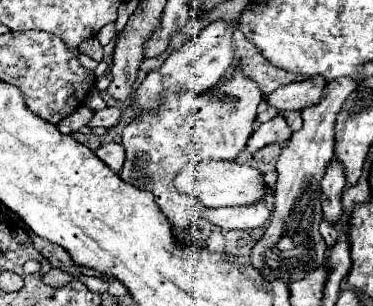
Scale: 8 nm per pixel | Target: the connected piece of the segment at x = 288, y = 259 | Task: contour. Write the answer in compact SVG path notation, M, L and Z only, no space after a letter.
M353 78L331 80L317 104L303 108L303 128L293 132L291 140L277 158L277 184L275 184L275 208L267 232L257 240L251 250L251 264L267 278L281 278L291 284L305 278L311 270L325 262L325 240L319 234L321 222L321 178L325 176L327 164L333 160L333 132L335 116L341 110L345 98L355 90L357 82Z

